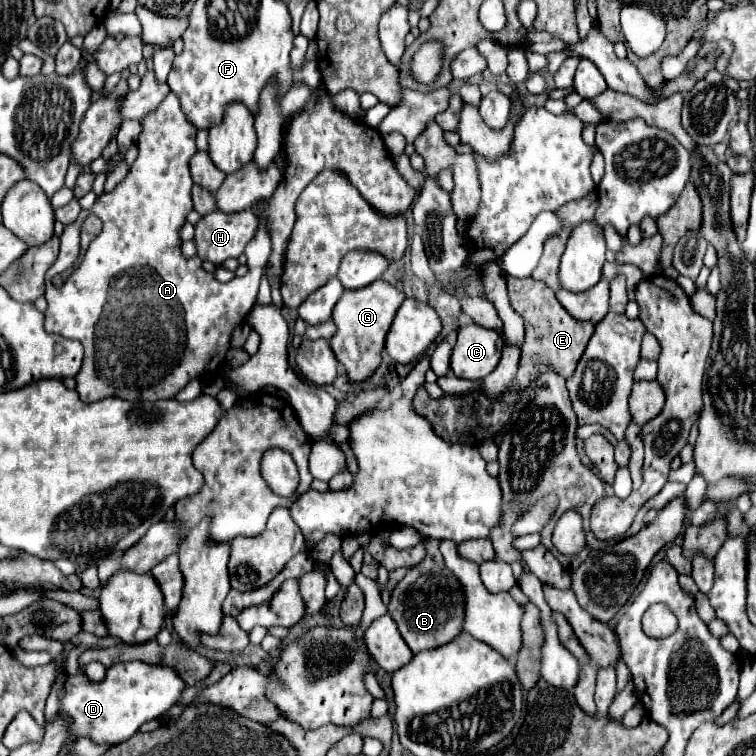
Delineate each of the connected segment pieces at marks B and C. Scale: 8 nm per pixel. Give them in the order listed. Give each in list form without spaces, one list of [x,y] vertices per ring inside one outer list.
[[[440,548],[438,554],[430,554],[418,566],[408,570],[404,580],[392,592],[388,614],[396,620],[404,642],[414,654],[442,646],[460,634],[464,618],[464,594],[458,580],[452,578],[452,574],[446,570]]]
[[[476,324],[462,326],[458,330],[456,346],[452,348],[450,368],[458,378],[482,380],[496,368],[500,350],[502,338],[496,330],[488,330]]]

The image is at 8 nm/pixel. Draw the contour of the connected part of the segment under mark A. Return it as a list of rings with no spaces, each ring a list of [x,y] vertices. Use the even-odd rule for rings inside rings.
[[[172,92],[152,114],[146,114],[140,120],[140,126],[142,132],[136,140],[138,158],[130,166],[128,176],[112,192],[102,194],[90,210],[82,210],[78,220],[70,224],[80,226],[88,214],[96,214],[104,224],[102,232],[88,246],[82,264],[60,288],[46,280],[48,310],[44,328],[64,338],[78,340],[84,346],[84,362],[76,374],[76,392],[82,402],[96,402],[106,396],[118,396],[132,402],[142,398],[174,398],[190,378],[204,378],[218,372],[226,362],[224,354],[230,348],[230,334],[250,312],[258,294],[260,276],[272,254],[268,220],[260,210],[260,204],[266,200],[256,200],[250,210],[256,214],[260,226],[256,238],[246,246],[246,252],[250,252],[246,276],[220,284],[214,274],[202,268],[200,258],[182,258],[178,228],[186,222],[186,214],[192,210],[190,188],[194,182],[190,178],[188,160],[196,152],[196,126],[188,122],[180,100]]]

